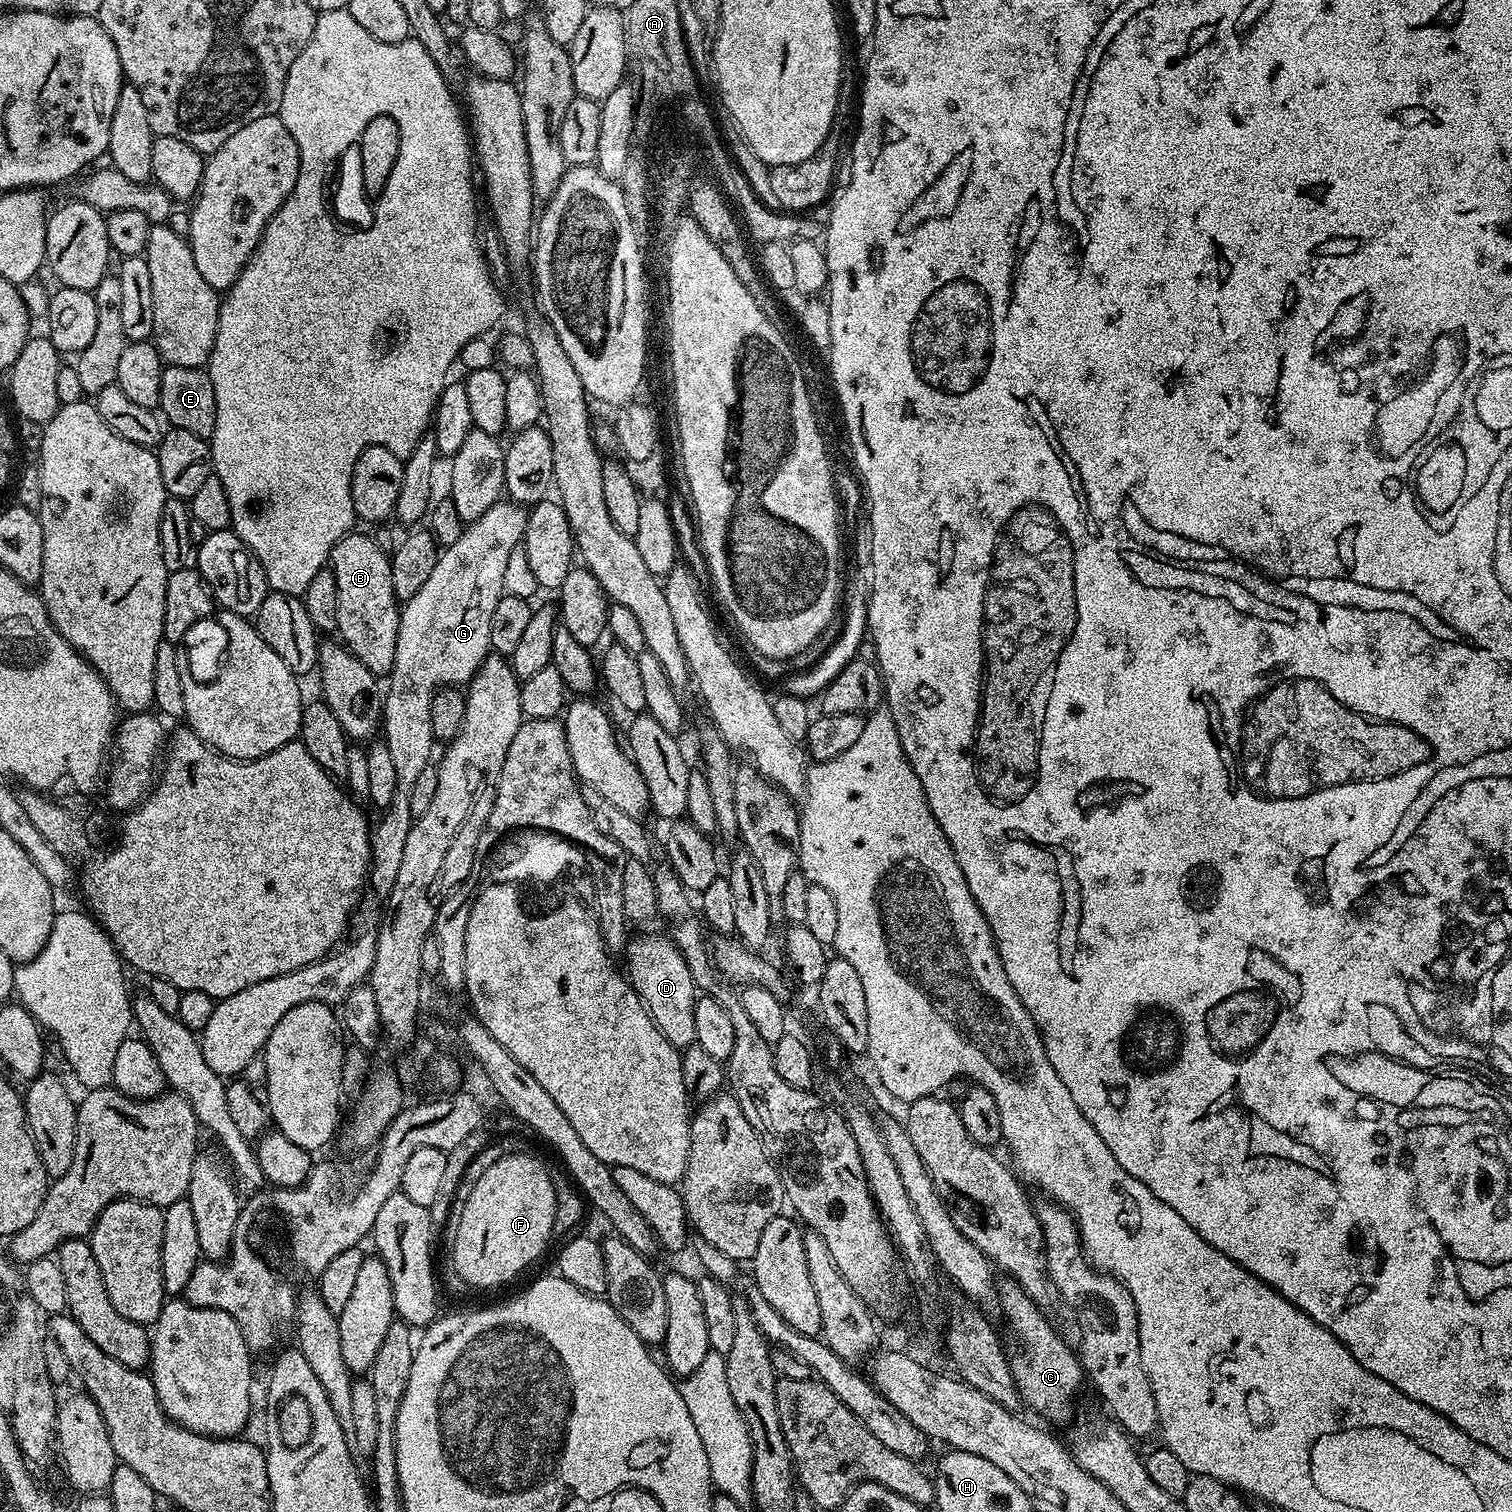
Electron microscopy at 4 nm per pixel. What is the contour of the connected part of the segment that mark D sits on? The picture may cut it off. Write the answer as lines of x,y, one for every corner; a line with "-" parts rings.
667,935
640,936
628,948
628,981
638,998
646,1006
650,1018
662,1030
662,1038
678,1050
683,1050
696,1043
694,1030
694,1006
698,999
698,989
686,966
686,958
669,940

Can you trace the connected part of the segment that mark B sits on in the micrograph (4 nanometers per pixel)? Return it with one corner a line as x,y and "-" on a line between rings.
353,530
333,546
330,567
334,582
338,582
339,639
377,678
387,677
394,666
401,609
394,594
389,553
371,535
363,536
359,530

